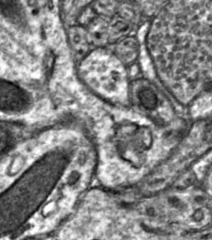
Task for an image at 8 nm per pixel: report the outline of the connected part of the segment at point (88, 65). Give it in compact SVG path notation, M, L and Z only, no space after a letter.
M110 47L92 48L77 65L79 79L109 103L131 106L127 66Z

